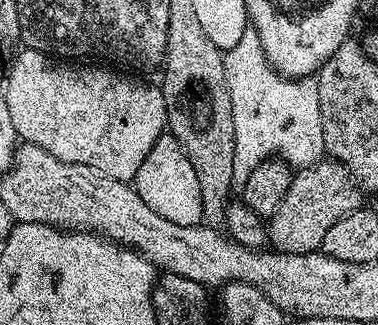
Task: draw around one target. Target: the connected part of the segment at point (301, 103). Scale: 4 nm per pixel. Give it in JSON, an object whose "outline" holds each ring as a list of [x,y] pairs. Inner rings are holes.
{"outline":[[[247,26],[243,30],[243,38],[239,38],[239,42],[235,42],[235,46],[224,49],[225,65],[223,66],[223,74],[227,74],[227,94],[231,94],[231,119],[235,121],[235,174],[234,181],[244,182],[251,174],[251,170],[255,170],[255,166],[259,166],[259,162],[270,159],[274,156],[285,161],[290,169],[306,168],[317,163],[326,155],[325,143],[323,142],[323,118],[319,114],[319,86],[313,76],[302,76],[300,78],[290,78],[281,76],[270,66],[263,54],[263,42],[259,42],[259,34],[251,26]]]}

